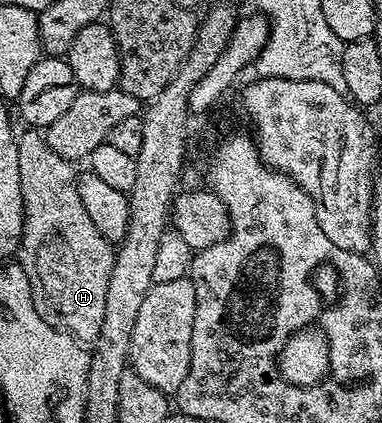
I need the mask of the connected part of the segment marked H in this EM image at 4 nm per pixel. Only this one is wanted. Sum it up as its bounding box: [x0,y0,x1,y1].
[18,130,116,342]

